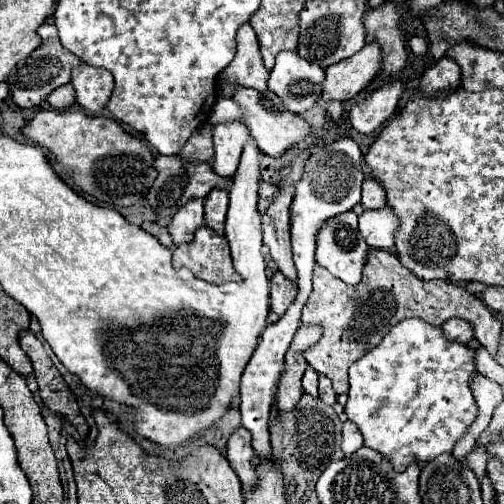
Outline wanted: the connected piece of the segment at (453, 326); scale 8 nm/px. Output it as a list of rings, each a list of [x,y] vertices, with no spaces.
[[[451,318],[441,328],[443,328],[443,334],[447,334],[447,340],[459,340],[459,342],[467,344],[473,338],[471,326],[461,318]]]

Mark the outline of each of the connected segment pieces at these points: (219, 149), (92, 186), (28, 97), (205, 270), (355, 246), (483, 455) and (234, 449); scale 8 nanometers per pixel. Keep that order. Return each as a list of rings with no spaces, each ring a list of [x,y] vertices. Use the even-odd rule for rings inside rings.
[[[243,122],[213,126],[213,146],[215,146],[213,170],[219,176],[233,176],[237,172],[239,156],[247,138],[249,138],[249,130],[245,128]]]
[[[41,110],[23,128],[23,134],[35,144],[51,150],[67,168],[75,184],[107,206],[133,206],[147,196],[157,178],[151,148],[123,126],[105,116],[87,116],[79,110]]]
[[[43,24],[39,26],[39,36],[43,38],[41,46],[25,60],[21,60],[9,74],[7,82],[11,84],[11,96],[15,100],[17,106],[21,108],[33,108],[37,106],[39,102],[43,102],[55,88],[67,84],[71,80],[71,68],[81,64],[79,56],[67,52],[61,42],[59,42],[59,36],[57,36],[57,28],[53,24]]]
[[[207,226],[199,228],[191,242],[179,244],[173,250],[173,268],[187,268],[197,278],[211,284],[241,280],[241,276],[233,270],[225,236],[219,236]]]
[[[353,210],[343,212],[339,216],[333,216],[331,220],[327,220],[327,224],[323,224],[323,228],[319,228],[319,236],[317,236],[317,250],[315,250],[315,260],[319,266],[327,268],[333,276],[341,278],[347,284],[357,284],[361,280],[361,270],[367,258],[369,246],[363,240],[363,236],[359,236],[359,228],[357,228],[357,214]]]
[[[473,448],[469,454],[467,454],[467,464],[469,468],[475,472],[475,476],[481,480],[481,476],[485,474],[485,466],[487,466],[487,452],[483,452],[483,448]]]
[[[241,426],[229,436],[227,460],[231,468],[237,472],[243,492],[249,492],[257,482],[255,470],[253,470],[253,456],[255,452],[251,452],[251,432],[247,432],[247,428]]]

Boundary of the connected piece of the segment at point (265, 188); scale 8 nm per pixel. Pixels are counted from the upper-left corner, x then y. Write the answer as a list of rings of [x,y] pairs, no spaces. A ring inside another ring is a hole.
[[[261,180],[261,186],[259,186],[259,204],[257,204],[257,208],[267,208],[275,194],[277,194],[277,188],[275,188],[273,184],[267,184],[267,182]]]

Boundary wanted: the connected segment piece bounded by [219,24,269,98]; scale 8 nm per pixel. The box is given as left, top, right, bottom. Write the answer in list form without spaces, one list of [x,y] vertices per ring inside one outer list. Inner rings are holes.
[[[243,24],[237,32],[237,54],[233,62],[221,72],[225,84],[221,84],[221,96],[233,94],[233,84],[243,84],[255,90],[267,90],[269,72],[263,66],[259,42],[251,24]]]

